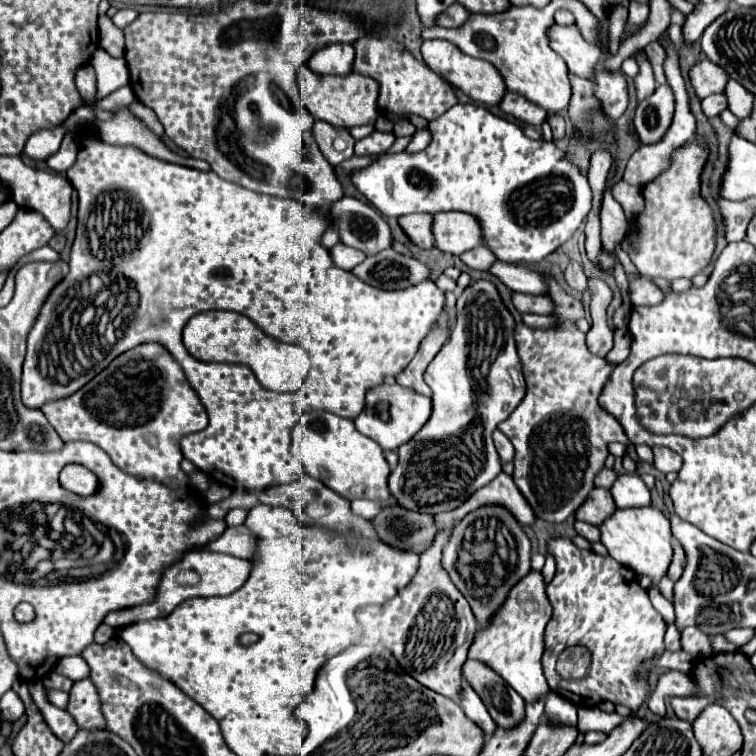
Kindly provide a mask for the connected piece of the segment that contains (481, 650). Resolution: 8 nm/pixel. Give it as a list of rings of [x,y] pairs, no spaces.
[[[533,571],[527,577],[523,577],[513,593],[509,593],[509,601],[505,601],[501,613],[493,617],[493,625],[489,629],[483,629],[477,633],[471,649],[469,659],[477,659],[485,665],[489,665],[497,675],[501,675],[527,703],[537,703],[539,699],[545,699],[545,695],[551,691],[543,673],[543,631],[547,621],[551,619],[551,601],[547,597],[547,583],[543,579],[541,571]]]

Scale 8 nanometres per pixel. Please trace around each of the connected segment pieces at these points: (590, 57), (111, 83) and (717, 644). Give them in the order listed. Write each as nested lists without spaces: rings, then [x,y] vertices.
[[[553,25],[551,45],[565,59],[573,75],[595,81],[595,67],[601,59],[601,49],[597,49],[593,43],[587,43],[575,25]]]
[[[99,49],[91,59],[97,73],[97,99],[113,93],[115,89],[129,85],[129,69],[125,59],[115,59],[107,51]]]
[[[717,635],[717,637],[713,637],[713,649],[715,649],[715,653],[729,653],[729,651],[737,651],[739,647],[725,641],[723,635]]]

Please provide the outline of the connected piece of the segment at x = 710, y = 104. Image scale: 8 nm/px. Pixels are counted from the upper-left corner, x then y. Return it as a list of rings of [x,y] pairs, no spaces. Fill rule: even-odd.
[[[715,93],[715,95],[709,95],[701,101],[701,107],[703,107],[703,113],[707,117],[715,117],[715,115],[721,115],[725,109],[727,109],[727,95],[725,93]]]

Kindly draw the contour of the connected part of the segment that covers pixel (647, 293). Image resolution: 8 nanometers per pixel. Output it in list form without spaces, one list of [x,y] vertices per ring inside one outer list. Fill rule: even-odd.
[[[639,277],[629,283],[629,295],[635,307],[637,305],[659,305],[665,297],[665,291],[657,287],[651,279]]]

